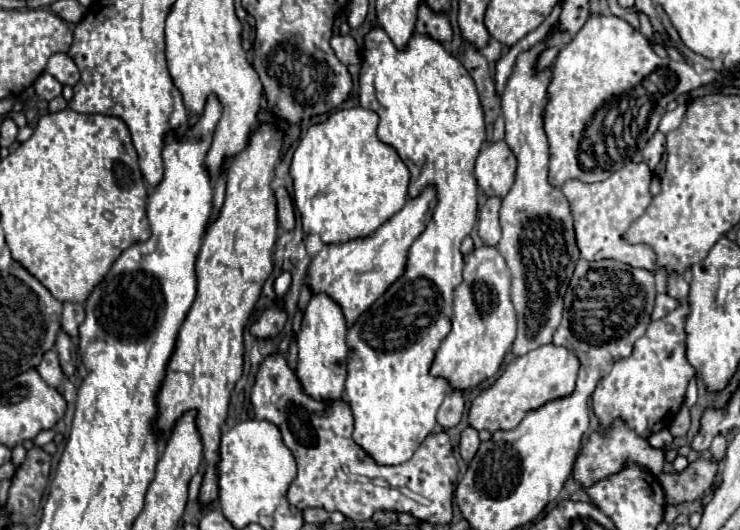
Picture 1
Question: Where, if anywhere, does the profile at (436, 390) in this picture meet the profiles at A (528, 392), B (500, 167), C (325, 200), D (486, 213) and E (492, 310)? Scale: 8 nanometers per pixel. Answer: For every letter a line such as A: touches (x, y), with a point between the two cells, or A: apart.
A: apart
B: touches (473, 170)
C: touches (389, 145)
D: touches (477, 219)
E: touches (450, 329)

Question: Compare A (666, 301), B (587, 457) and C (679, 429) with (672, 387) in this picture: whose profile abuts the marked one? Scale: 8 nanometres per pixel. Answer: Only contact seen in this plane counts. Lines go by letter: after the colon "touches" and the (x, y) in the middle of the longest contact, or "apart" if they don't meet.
A: touches (666, 314)
B: touches (626, 423)
C: touches (675, 415)

